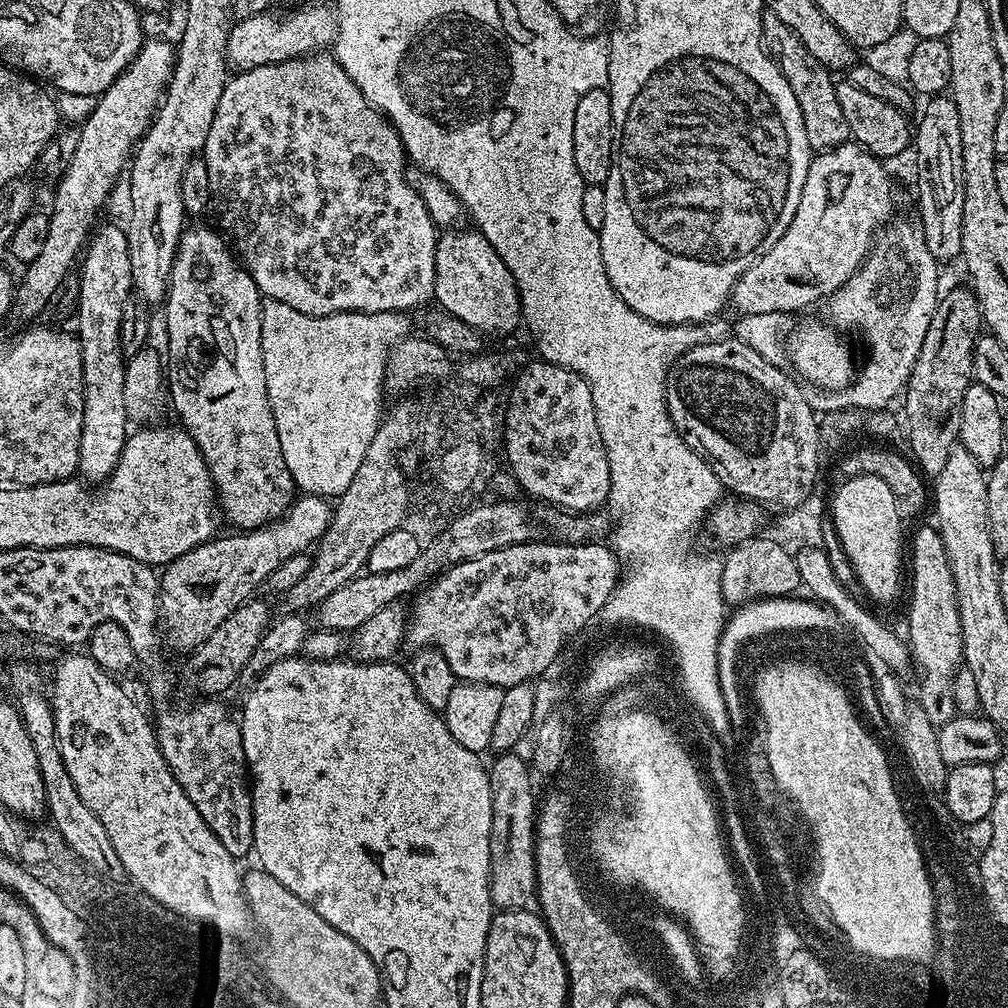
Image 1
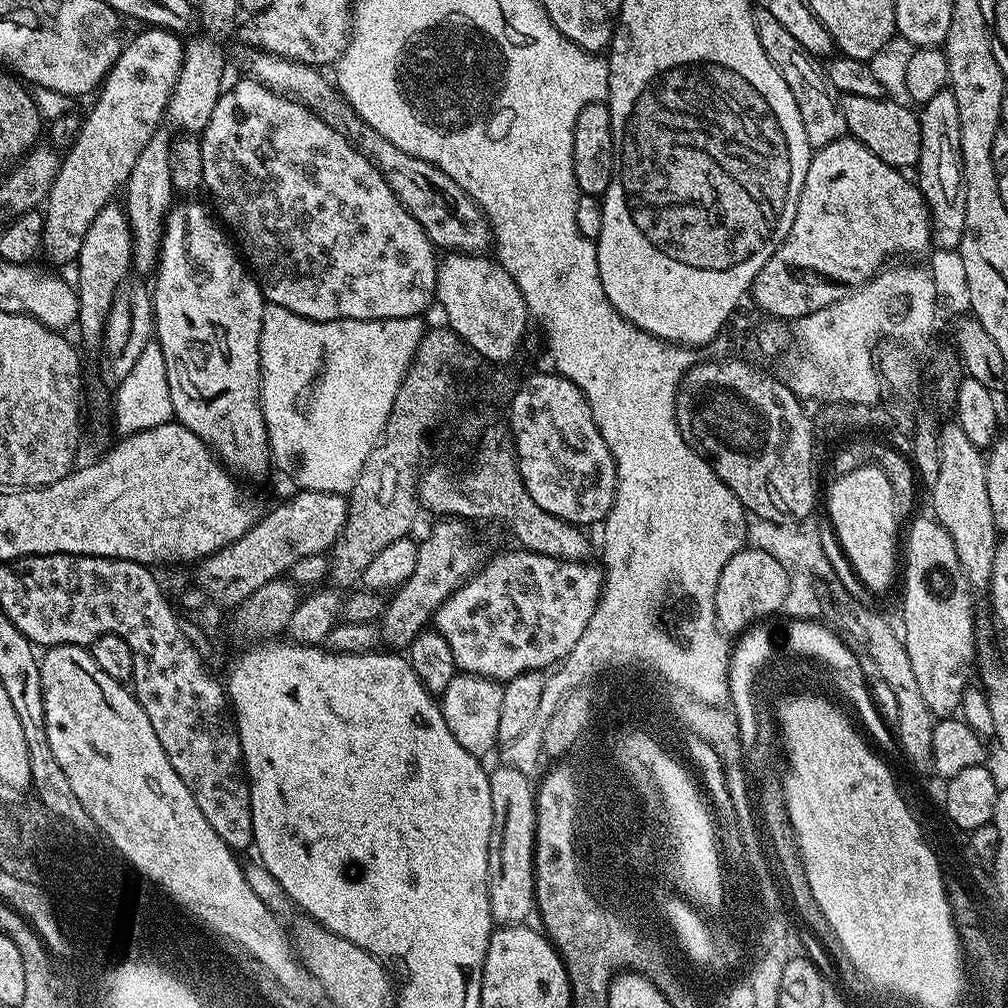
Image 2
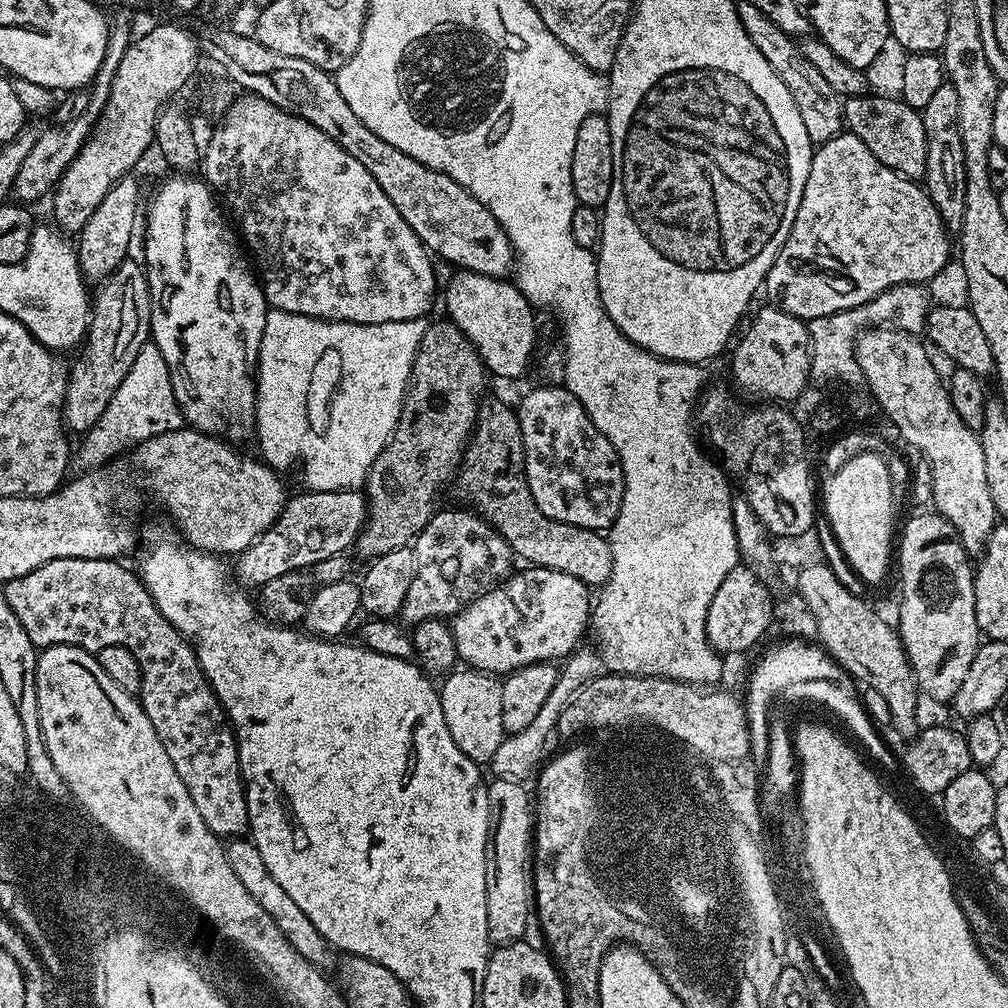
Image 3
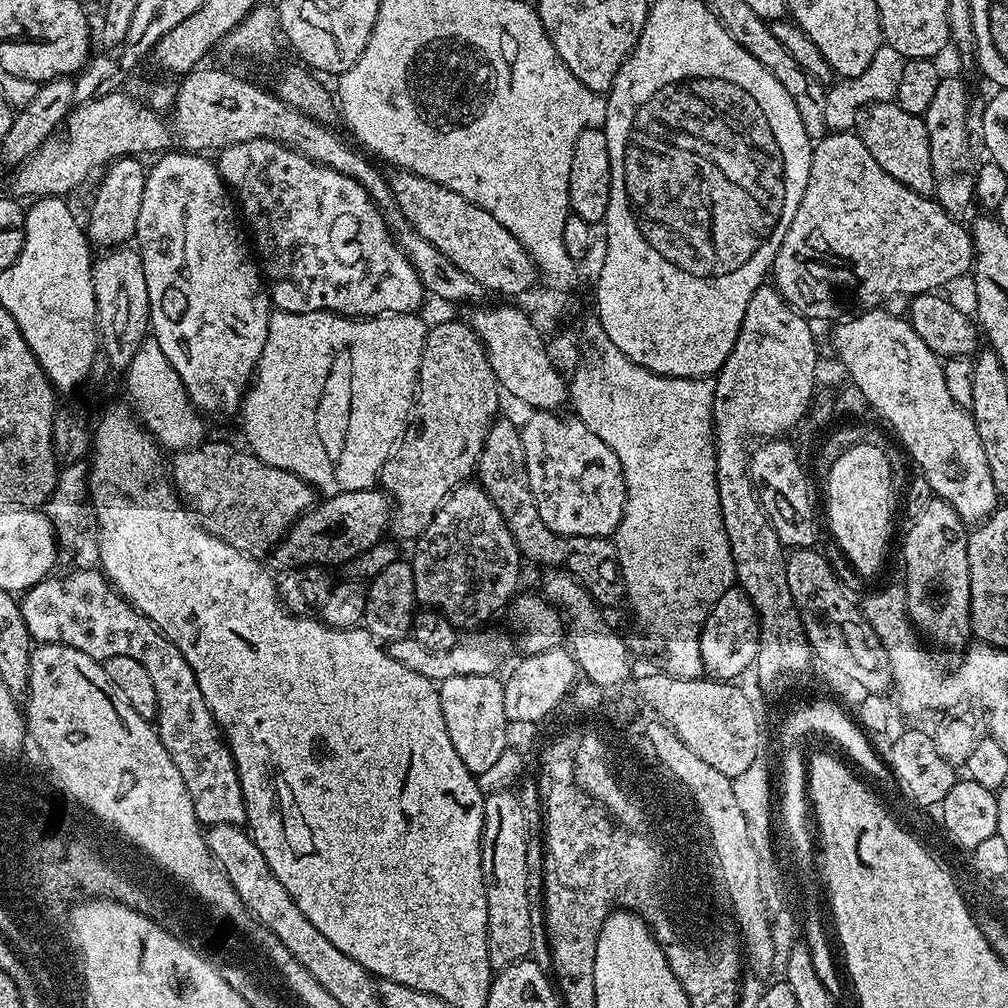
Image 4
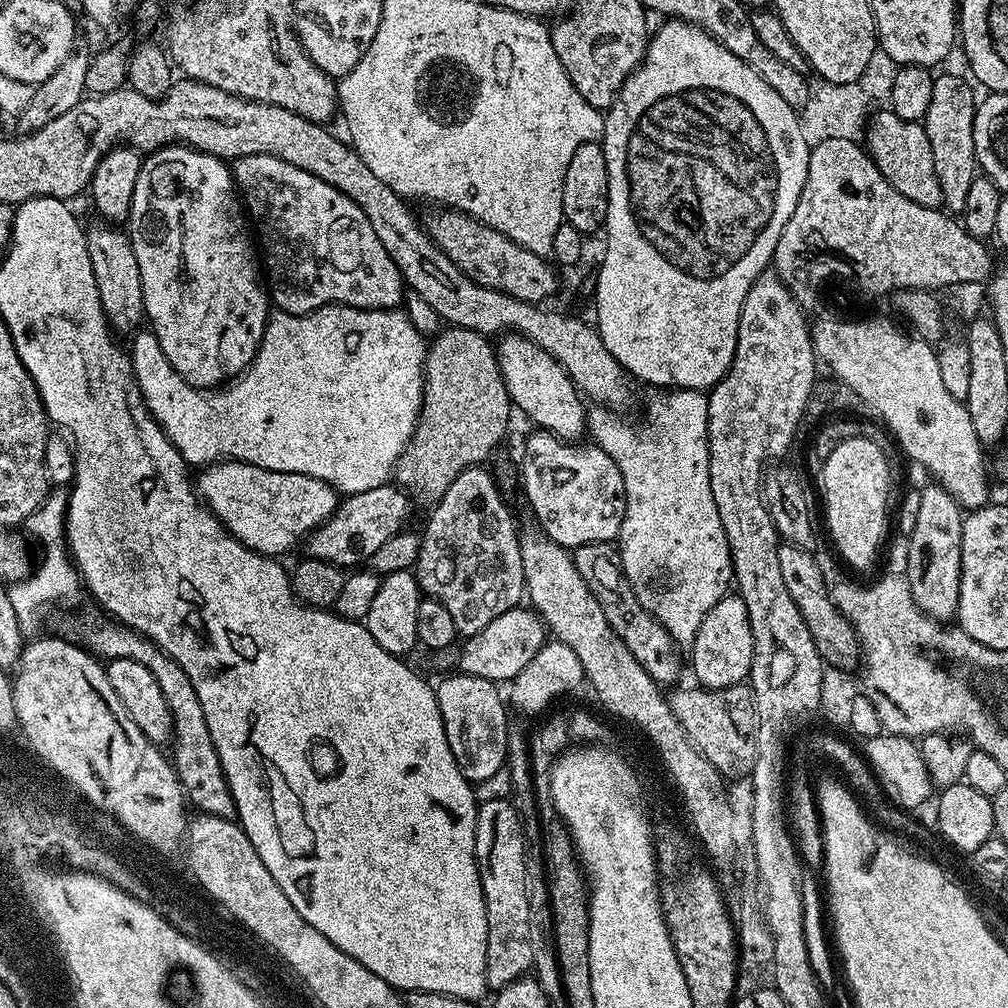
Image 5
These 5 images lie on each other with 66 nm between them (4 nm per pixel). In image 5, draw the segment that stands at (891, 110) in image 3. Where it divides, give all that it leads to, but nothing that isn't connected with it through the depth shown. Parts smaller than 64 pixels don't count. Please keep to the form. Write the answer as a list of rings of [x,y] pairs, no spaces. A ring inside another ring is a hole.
[[[884,110],[867,121],[868,144],[866,151],[878,170],[898,190],[898,194],[918,202],[918,206],[940,208],[943,205],[942,186],[938,186],[938,174],[934,174],[934,154],[930,154],[930,138],[919,120],[898,118],[891,110]]]

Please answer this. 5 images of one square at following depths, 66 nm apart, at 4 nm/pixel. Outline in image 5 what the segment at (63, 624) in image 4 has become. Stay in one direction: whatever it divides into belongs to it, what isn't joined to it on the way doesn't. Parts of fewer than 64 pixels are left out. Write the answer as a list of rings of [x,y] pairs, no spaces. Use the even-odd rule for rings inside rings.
[[[88,616],[81,622],[79,639],[83,647],[93,656],[103,658],[105,661],[131,658],[134,662],[142,662],[142,666],[146,666],[146,670],[154,674],[162,690],[162,698],[166,698],[166,706],[170,706],[172,711],[174,739],[170,744],[170,749],[172,748],[170,760],[176,769],[177,778],[180,779],[180,787],[184,789],[187,803],[191,807],[193,804],[197,813],[227,820],[233,819],[236,815],[236,803],[226,782],[226,774],[222,770],[218,750],[214,750],[214,742],[206,726],[206,714],[202,714],[202,702],[198,702],[198,694],[194,694],[194,686],[190,686],[190,678],[186,678],[186,670],[182,670],[182,666],[178,666],[178,662],[174,662],[172,656],[168,656],[147,636],[134,632],[123,624],[117,624],[111,618],[100,616]]]

